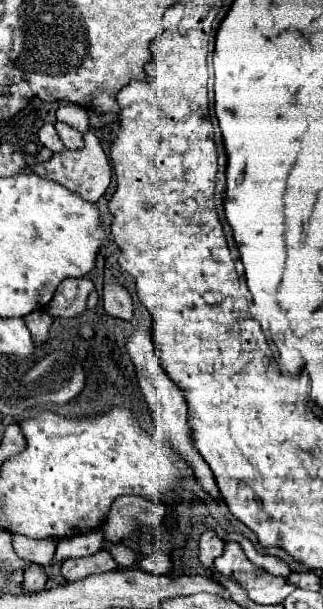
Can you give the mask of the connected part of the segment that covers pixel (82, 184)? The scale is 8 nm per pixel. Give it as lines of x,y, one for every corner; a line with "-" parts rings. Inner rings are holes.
64,104
60,106
60,120
62,122
68,122
70,126
78,128
84,136
84,146
80,150
64,150
64,152
56,152
52,154
52,158
48,158
46,162
40,162
36,164
32,170
38,174
38,176
46,176
46,178
54,178
56,182
64,184
66,188
82,194
82,198
90,200
90,202
96,202
104,192
106,188
110,186
110,178
112,178
112,166
100,146
100,140
94,136
92,128
86,124
86,112
84,108
76,106
76,104

